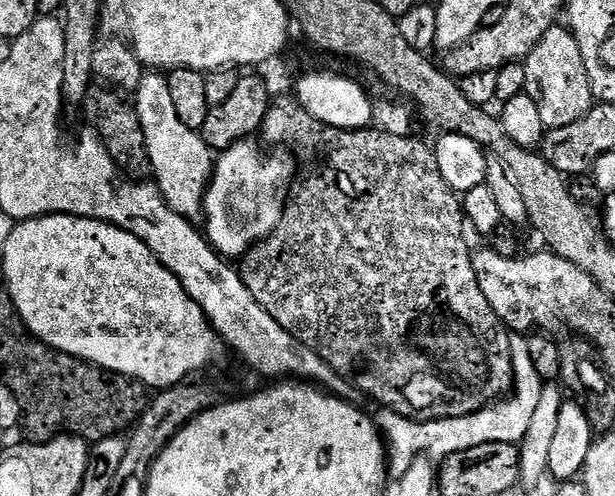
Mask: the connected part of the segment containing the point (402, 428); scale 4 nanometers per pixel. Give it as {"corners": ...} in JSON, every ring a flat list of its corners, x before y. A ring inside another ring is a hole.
{"corners":[[521,353,520,362,514,366,515,383,512,396,507,396,475,414,462,417,441,418,438,421,416,422,389,408,381,409,376,416,376,424,385,436,387,443,388,472,393,479,406,474,418,455,427,455,434,462,441,462,458,451,476,448,476,444,489,442,521,443,524,432,528,432,528,423,536,412,544,380,536,372,531,356]]}

